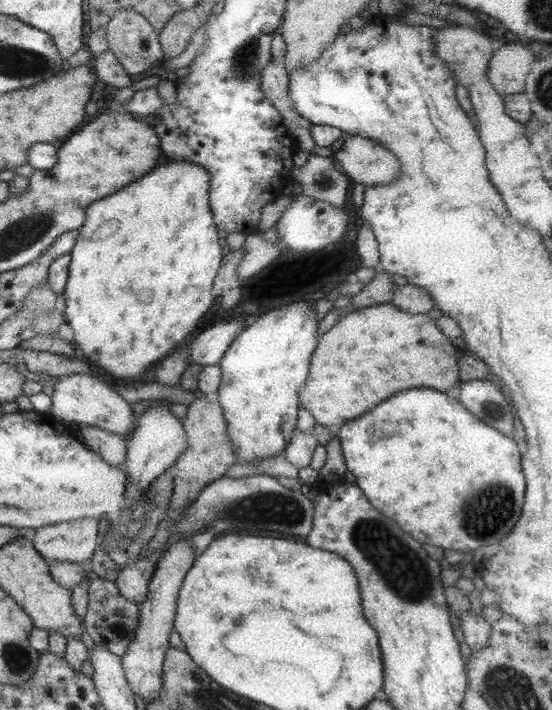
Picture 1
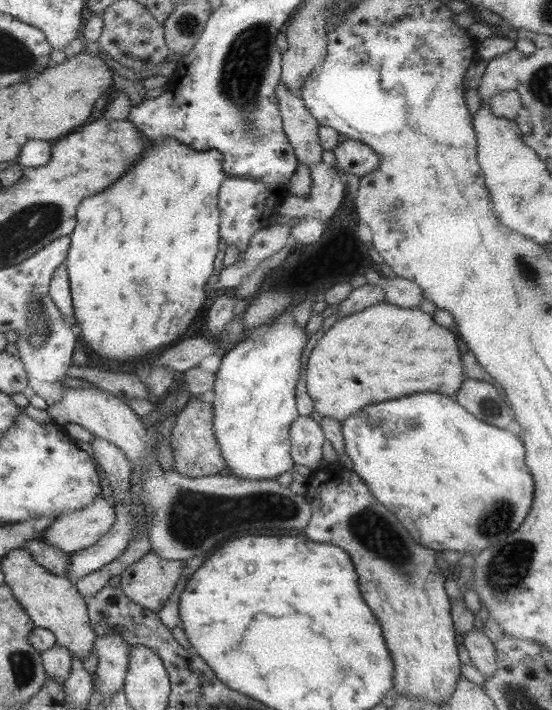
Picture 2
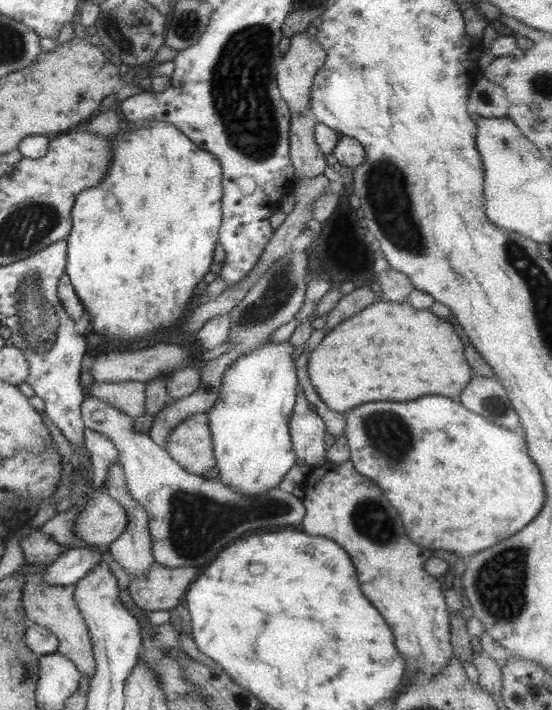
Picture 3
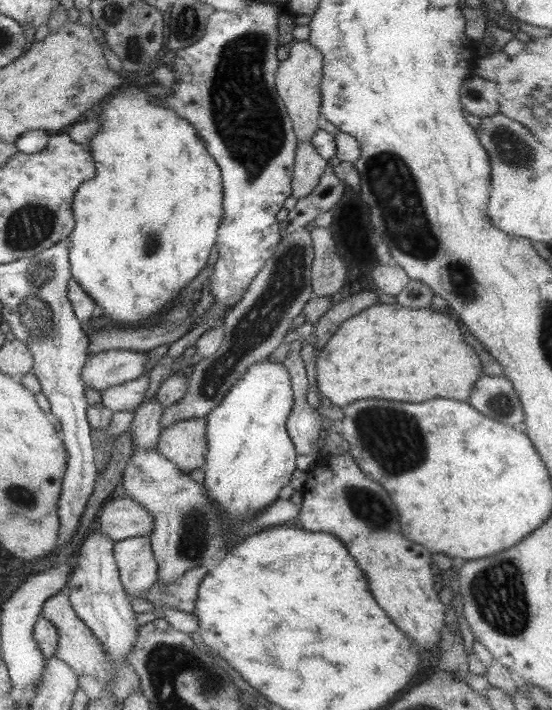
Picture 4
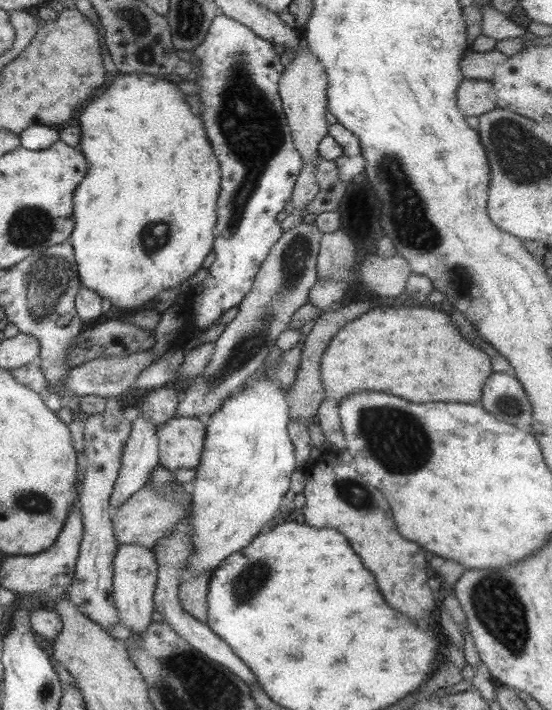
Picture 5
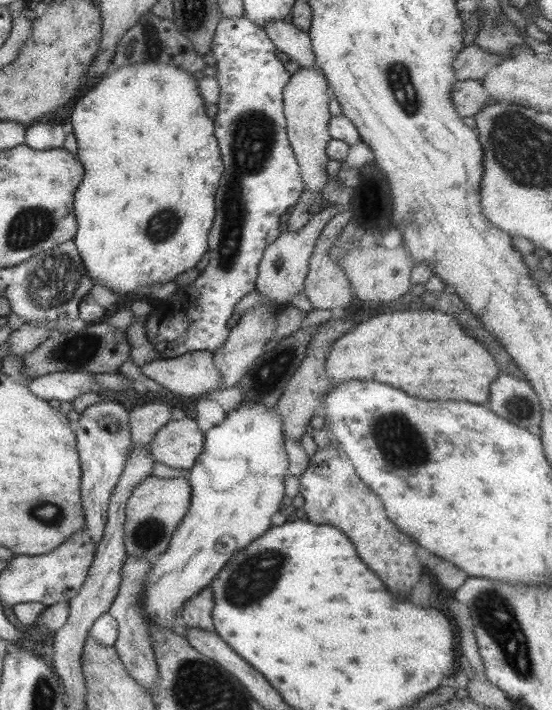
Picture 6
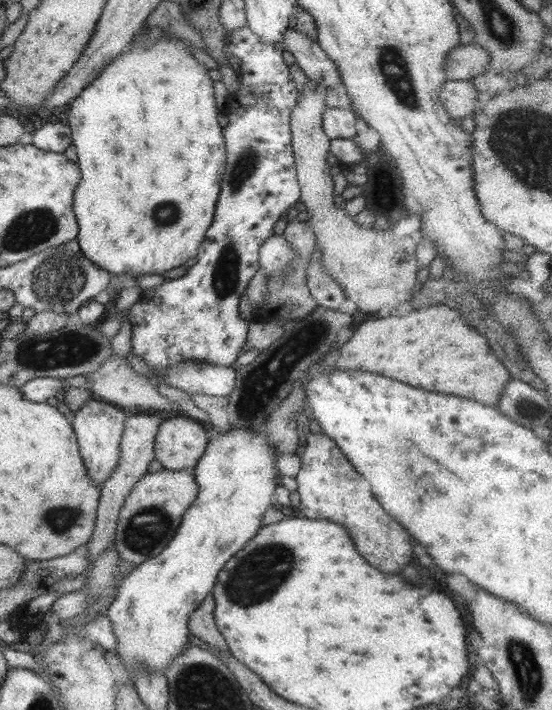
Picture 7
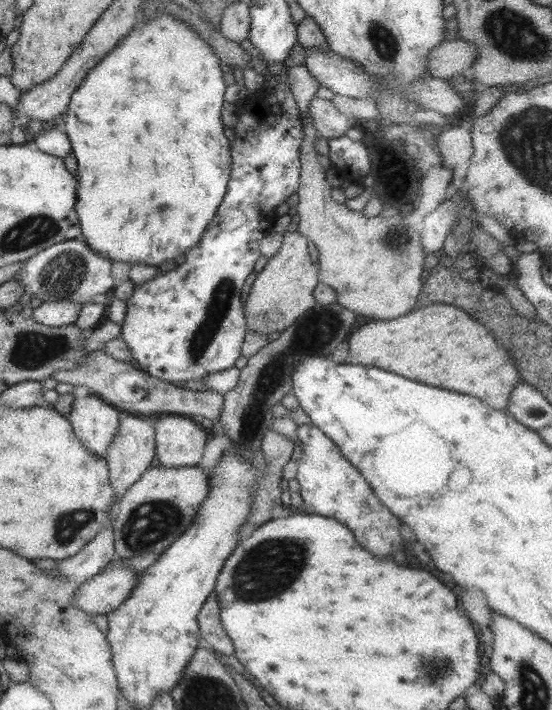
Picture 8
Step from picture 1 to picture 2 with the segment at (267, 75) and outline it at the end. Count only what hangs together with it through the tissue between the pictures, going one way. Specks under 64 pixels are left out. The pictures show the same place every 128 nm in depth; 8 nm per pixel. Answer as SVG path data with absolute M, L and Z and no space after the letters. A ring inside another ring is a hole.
M278 82L274 88L283 120L283 129L291 143L300 165L314 166L322 161L322 146L319 142L319 122L304 106L298 94L290 92Z

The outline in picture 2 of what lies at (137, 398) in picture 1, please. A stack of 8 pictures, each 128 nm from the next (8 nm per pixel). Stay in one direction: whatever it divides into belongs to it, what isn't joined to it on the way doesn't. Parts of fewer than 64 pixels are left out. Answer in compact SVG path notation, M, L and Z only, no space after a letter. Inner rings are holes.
M70 366L68 377L84 379L97 388L100 388L122 400L140 398L151 398L152 394L148 392L145 384L138 377L131 374L112 374L112 372L102 372L96 368L80 368Z

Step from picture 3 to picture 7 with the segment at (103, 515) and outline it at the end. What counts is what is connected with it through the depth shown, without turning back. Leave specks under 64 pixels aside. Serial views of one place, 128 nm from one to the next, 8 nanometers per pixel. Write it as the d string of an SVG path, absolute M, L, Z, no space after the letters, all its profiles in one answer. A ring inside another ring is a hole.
M163 469L147 473L130 491L120 509L114 546L122 560L137 566L158 556L175 537L187 508L198 496L198 484L192 471Z

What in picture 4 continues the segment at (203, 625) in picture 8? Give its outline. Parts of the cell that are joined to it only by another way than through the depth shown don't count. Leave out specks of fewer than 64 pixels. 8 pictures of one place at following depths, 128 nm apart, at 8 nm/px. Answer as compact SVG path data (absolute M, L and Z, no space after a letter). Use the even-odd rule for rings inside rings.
M203 565L187 570L184 576L174 580L170 586L162 586L159 581L154 582L152 588L144 592L143 599L148 599L155 608L174 607L183 613L194 614L194 606L198 600L198 586L202 578L208 574Z

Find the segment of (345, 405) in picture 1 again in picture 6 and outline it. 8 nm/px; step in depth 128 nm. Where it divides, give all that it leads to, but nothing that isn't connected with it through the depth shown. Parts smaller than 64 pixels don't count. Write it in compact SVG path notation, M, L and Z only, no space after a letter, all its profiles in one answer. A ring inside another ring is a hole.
M392 312L358 324L331 349L326 364L332 388L350 380L378 380L424 400L466 401L486 406L490 385L501 374L490 352L466 336L456 316L424 312Z

